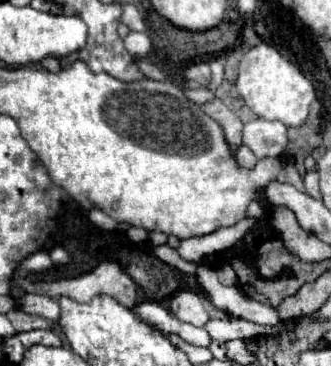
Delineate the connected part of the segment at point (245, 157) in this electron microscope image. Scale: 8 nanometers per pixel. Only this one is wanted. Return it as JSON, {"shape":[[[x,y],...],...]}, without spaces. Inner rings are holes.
{"shape":[[[239,145],[239,147],[237,147],[237,151],[235,151],[235,159],[237,159],[237,163],[239,163],[239,165],[249,167],[249,169],[257,163],[255,155],[251,153],[251,149],[247,149],[247,145]]]}

